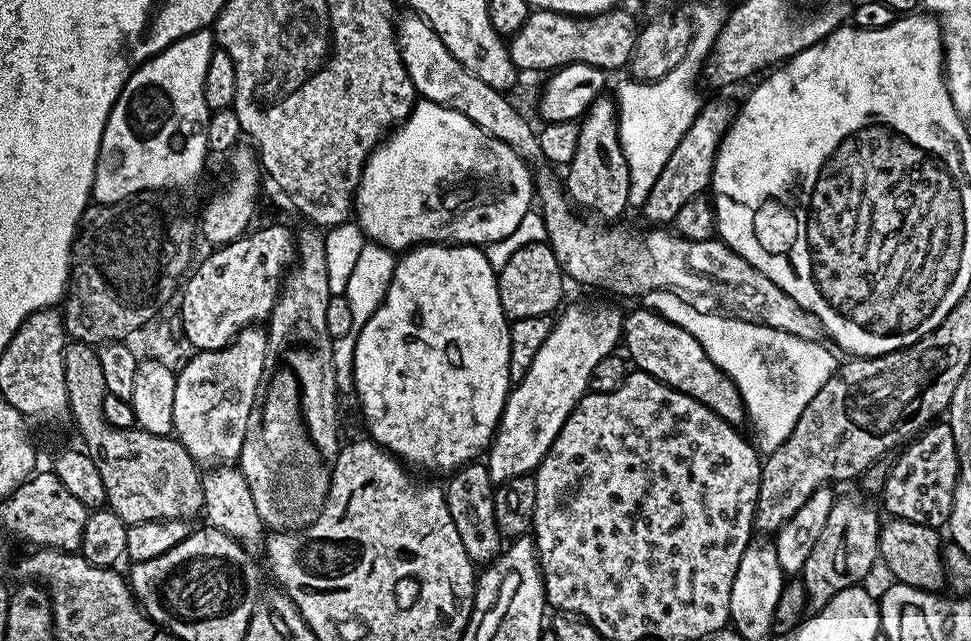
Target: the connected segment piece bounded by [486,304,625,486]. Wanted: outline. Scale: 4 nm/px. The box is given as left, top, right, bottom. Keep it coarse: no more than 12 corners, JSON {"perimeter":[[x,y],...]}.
{"perimeter":[[572,304],[506,398],[493,485],[535,473],[621,343],[625,313]]}

